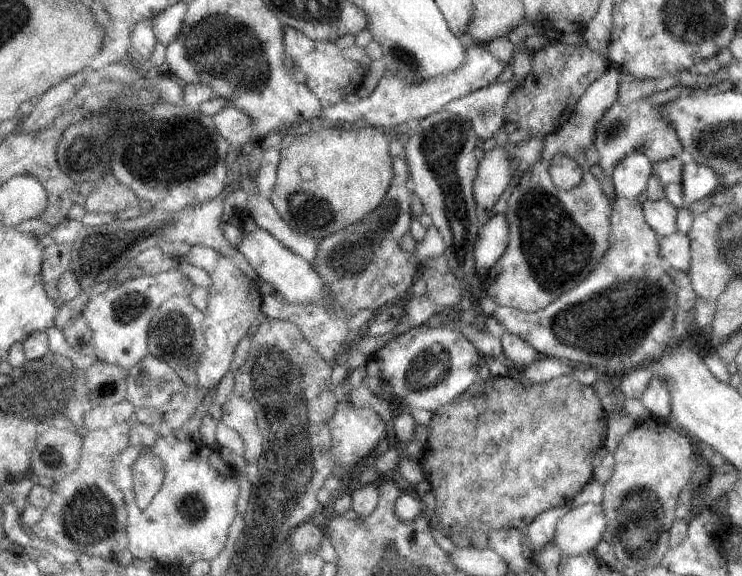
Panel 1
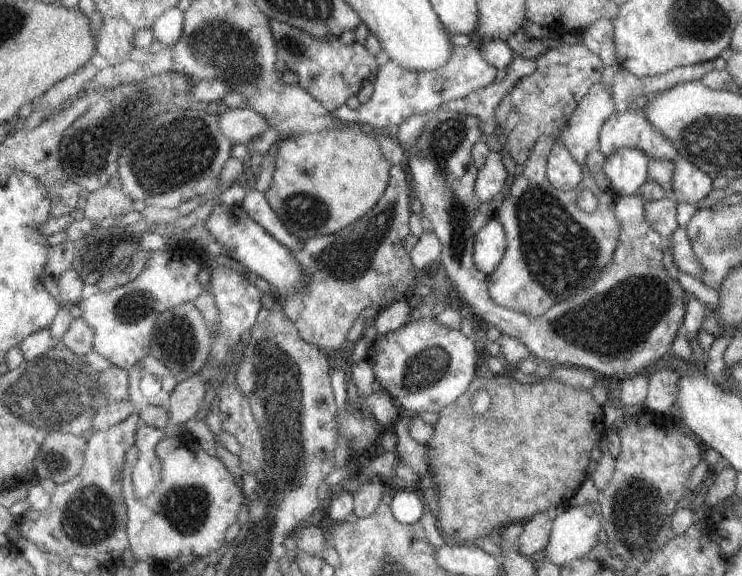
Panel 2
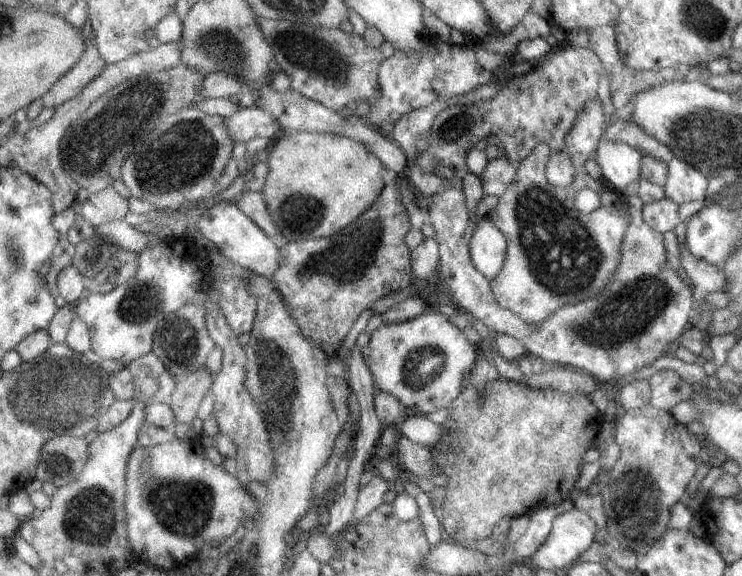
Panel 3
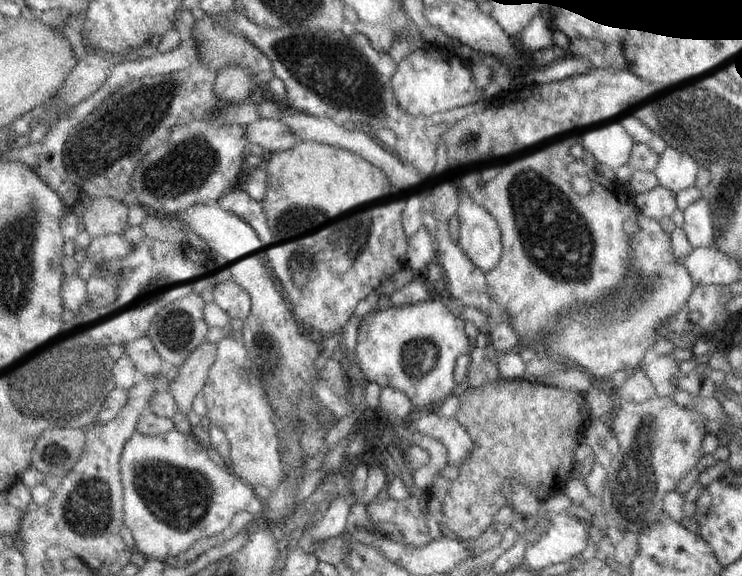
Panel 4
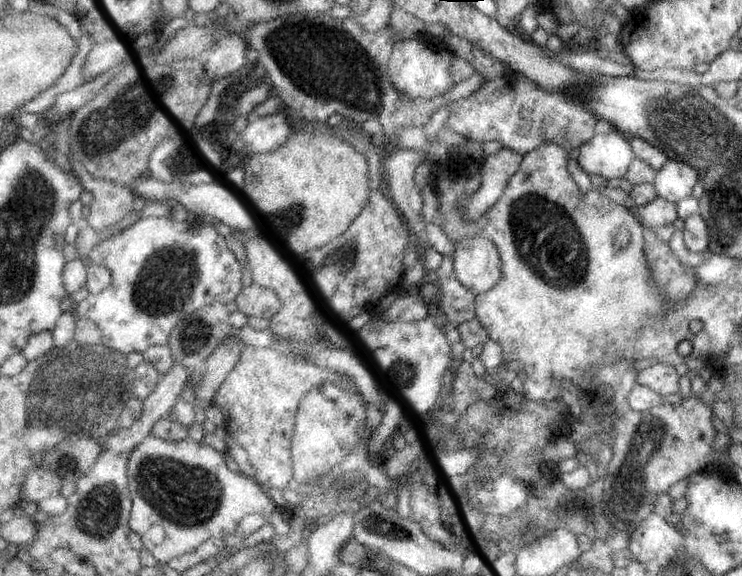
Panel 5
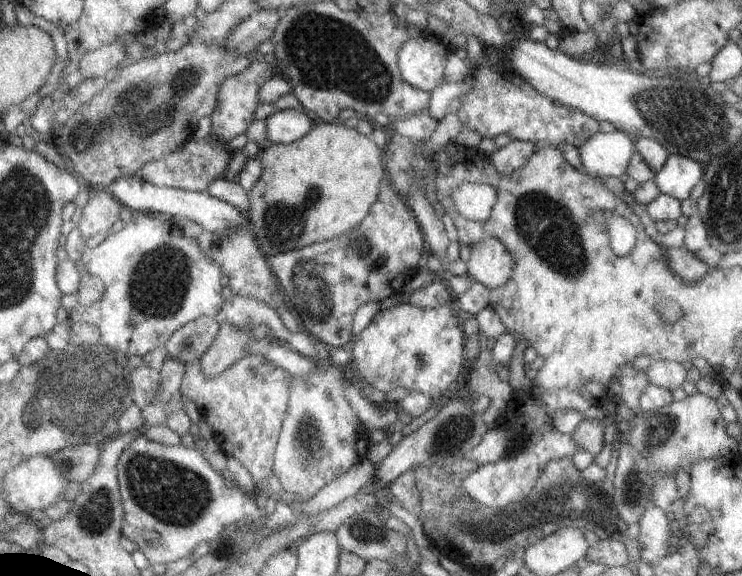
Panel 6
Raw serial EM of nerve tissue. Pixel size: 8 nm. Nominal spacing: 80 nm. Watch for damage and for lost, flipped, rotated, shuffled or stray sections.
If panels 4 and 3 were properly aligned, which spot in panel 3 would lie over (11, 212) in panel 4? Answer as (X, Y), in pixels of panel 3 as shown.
(8, 205)

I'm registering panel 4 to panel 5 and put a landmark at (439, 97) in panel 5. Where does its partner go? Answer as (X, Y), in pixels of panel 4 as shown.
(450, 109)

